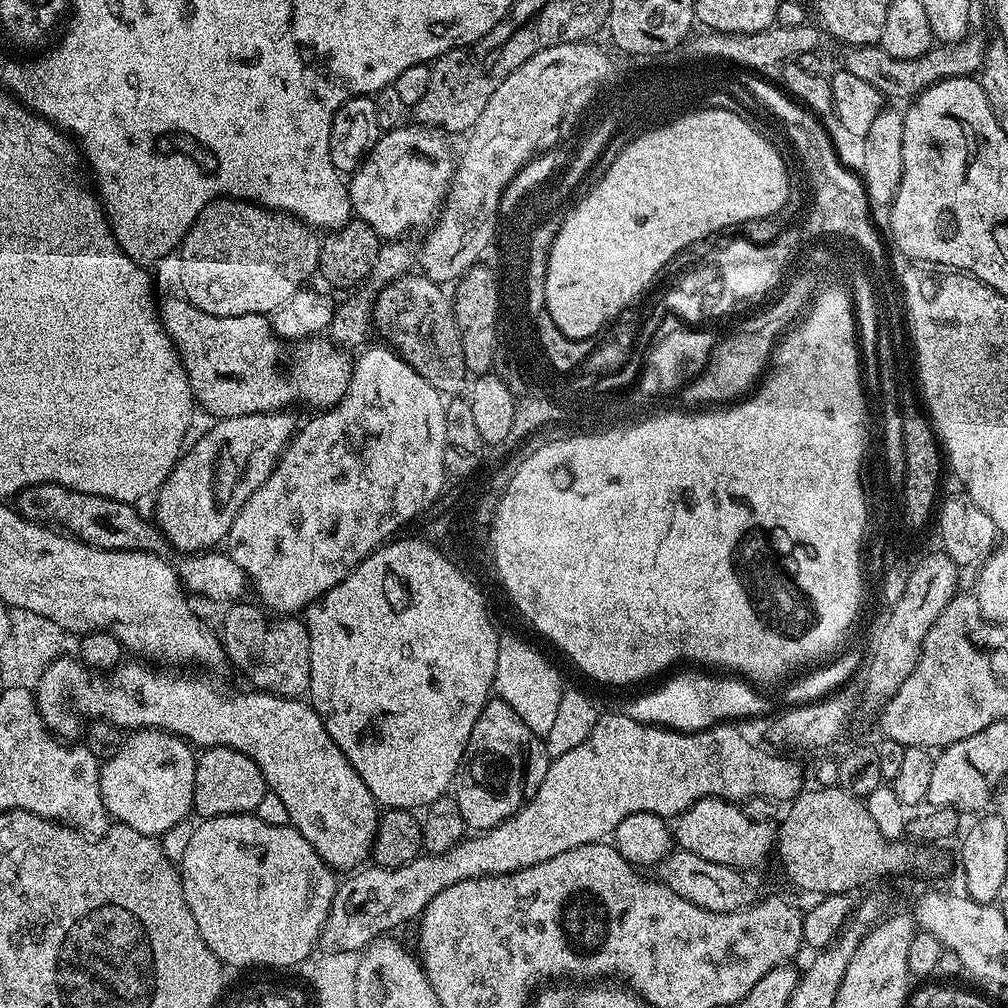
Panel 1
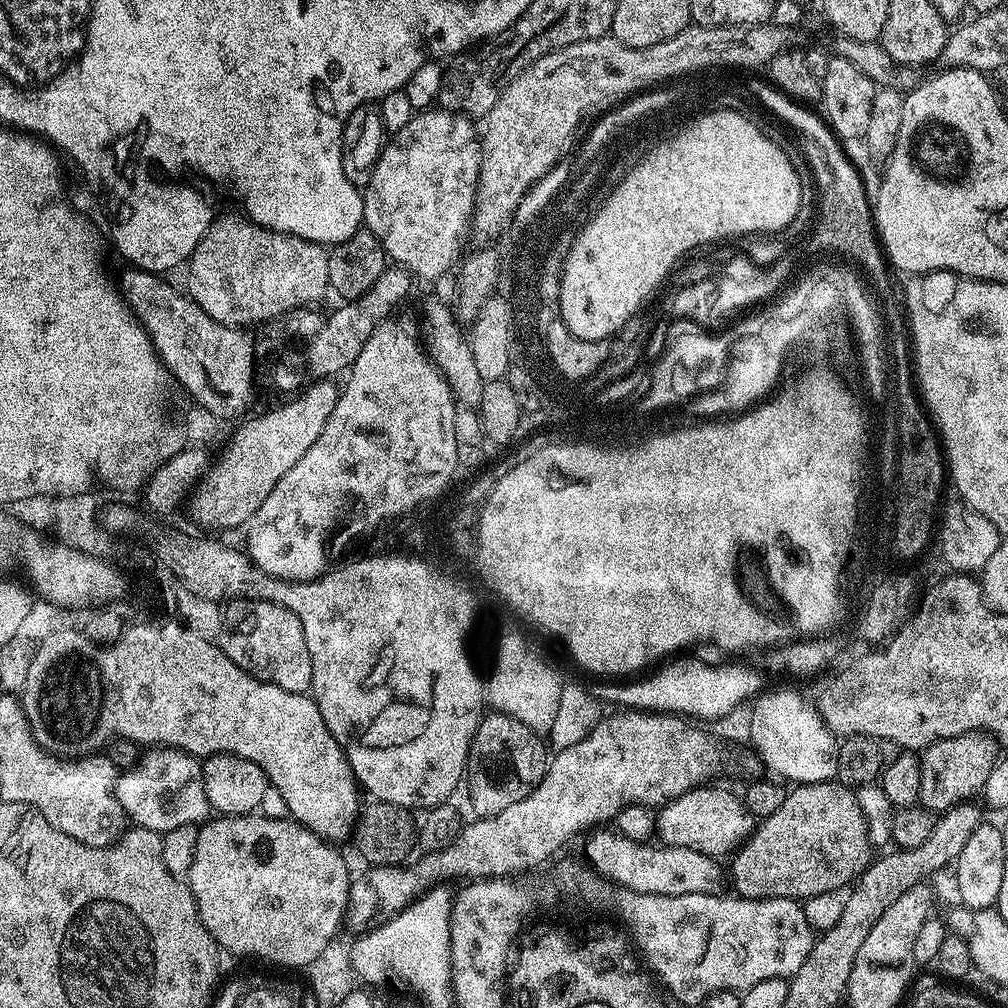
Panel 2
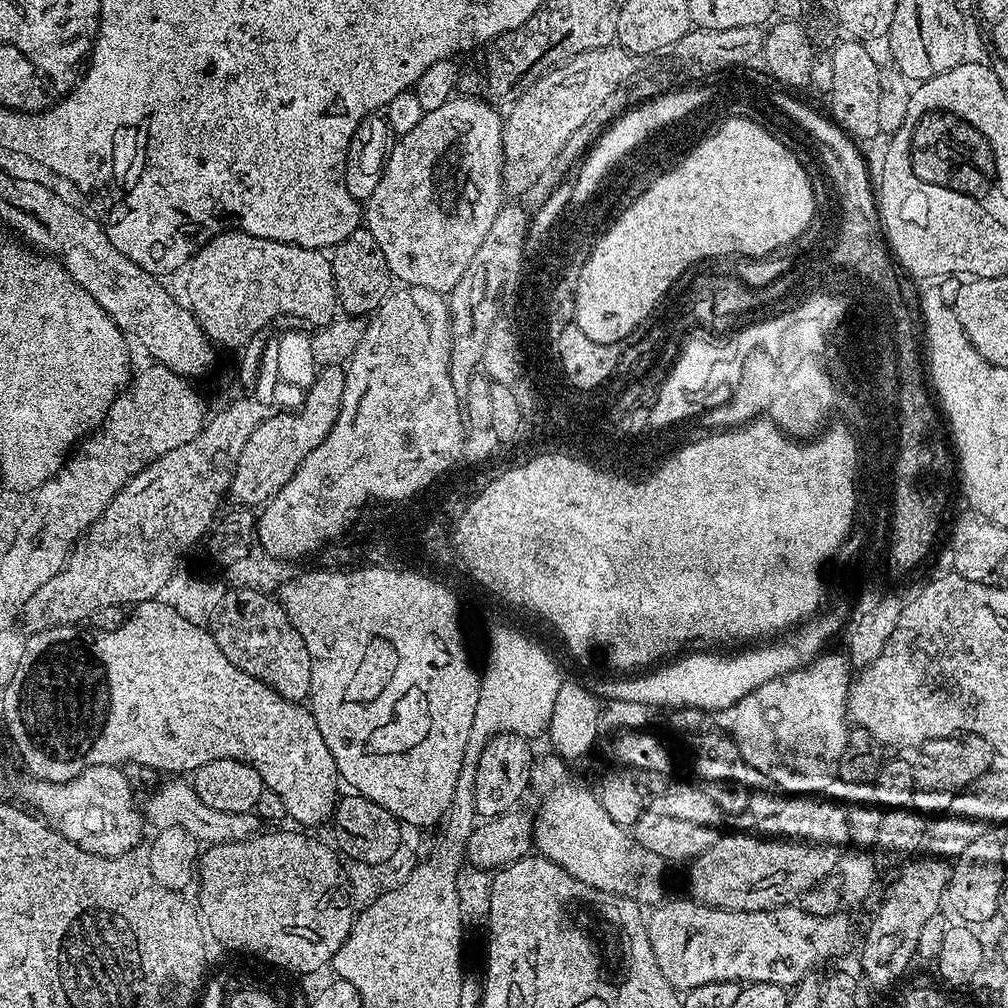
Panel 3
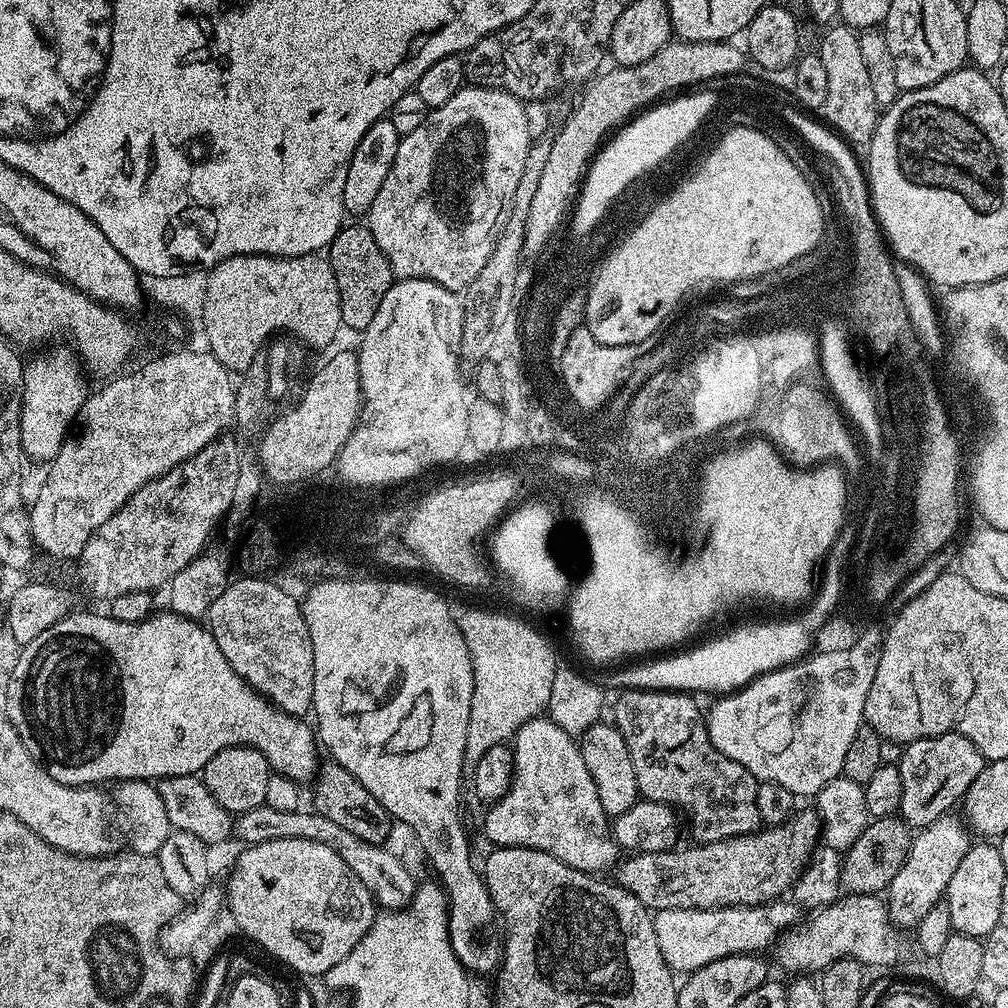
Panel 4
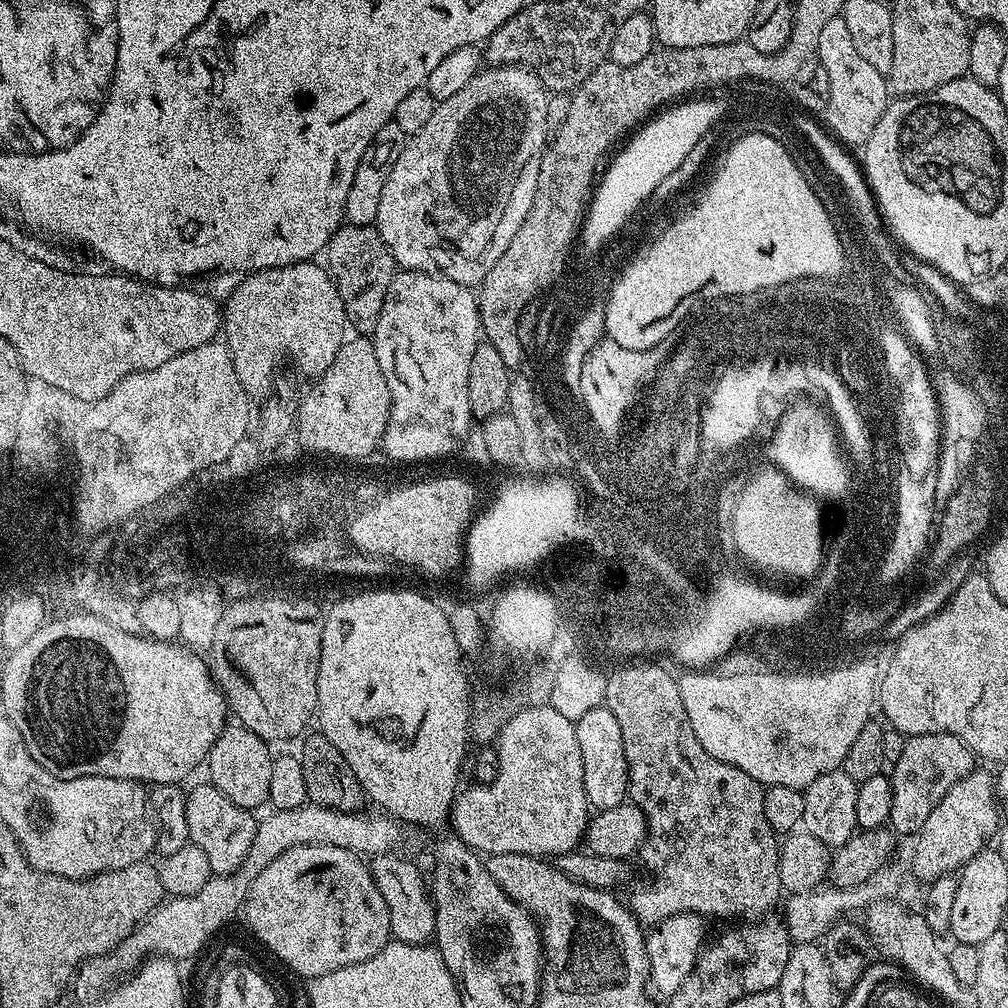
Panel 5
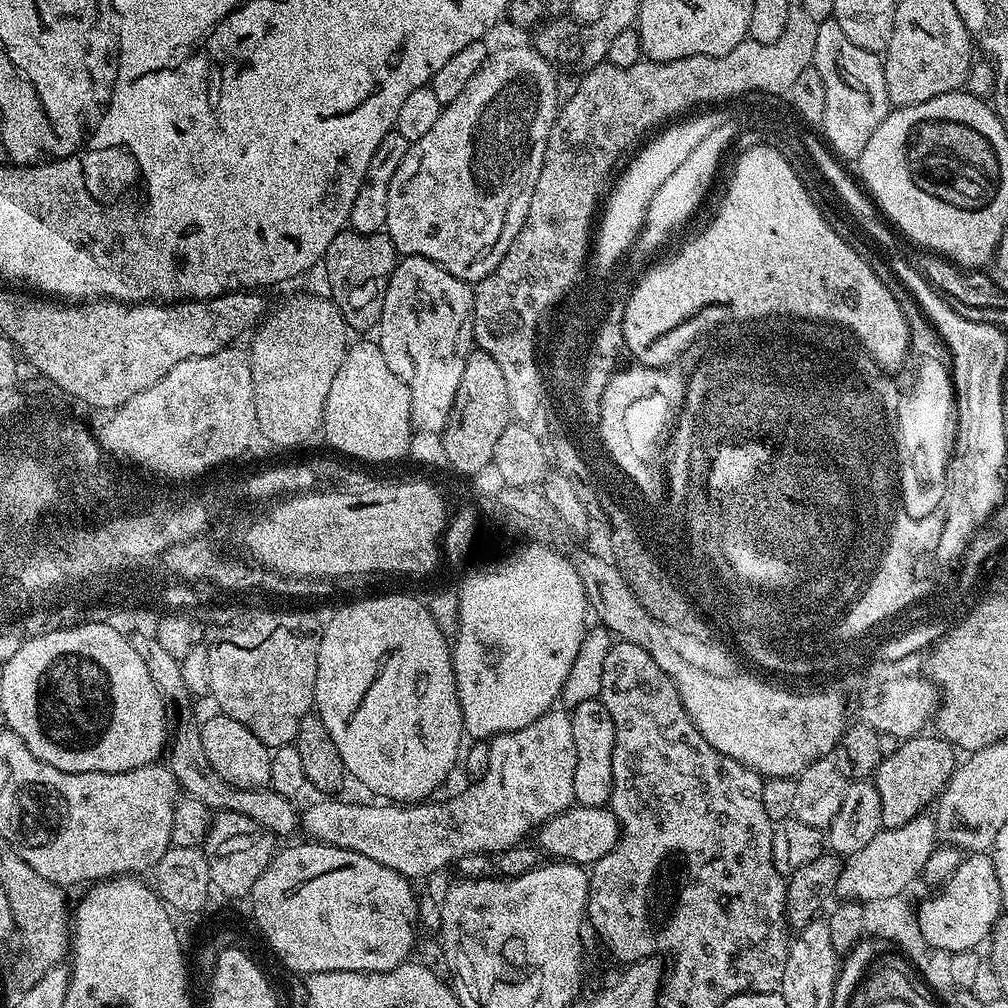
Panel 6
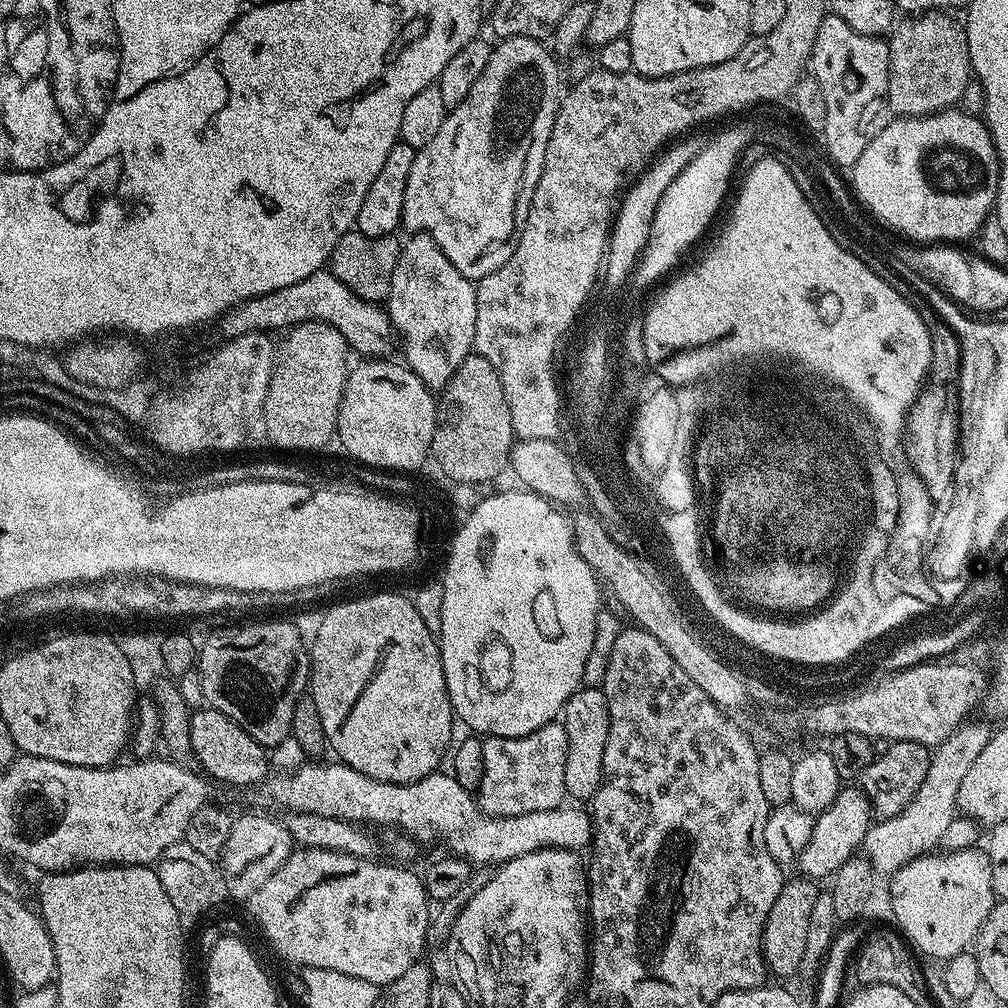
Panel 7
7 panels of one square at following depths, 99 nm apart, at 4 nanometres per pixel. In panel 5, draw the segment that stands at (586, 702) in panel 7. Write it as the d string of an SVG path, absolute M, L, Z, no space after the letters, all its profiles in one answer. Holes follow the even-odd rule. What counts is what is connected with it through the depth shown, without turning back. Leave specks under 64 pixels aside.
M603 706L587 711L582 718L575 720L578 734L578 750L582 750L582 782L586 786L586 798L593 809L605 812L628 800L628 767L626 750L622 746L622 730L618 727L618 718L610 714Z

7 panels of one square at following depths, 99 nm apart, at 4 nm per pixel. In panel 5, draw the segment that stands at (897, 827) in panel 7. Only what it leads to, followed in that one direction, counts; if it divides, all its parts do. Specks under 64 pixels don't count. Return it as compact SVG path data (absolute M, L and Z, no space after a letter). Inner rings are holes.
M886 866L876 873L871 880L853 888L821 886L815 892L789 895L782 904L782 919L785 928L788 929L788 939L792 941L793 945L815 944L823 941L824 935L830 930L830 926L834 926L840 919L852 914L855 908L862 910L871 906L876 900L895 897L896 887L900 884L900 872L892 867Z

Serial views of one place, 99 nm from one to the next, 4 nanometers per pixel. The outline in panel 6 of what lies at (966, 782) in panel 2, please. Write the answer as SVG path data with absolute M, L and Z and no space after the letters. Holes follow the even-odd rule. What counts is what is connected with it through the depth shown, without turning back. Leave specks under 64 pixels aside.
M917 734L901 739L897 748L881 759L874 773L874 783L878 796L882 798L882 822L884 828L906 826L915 816L921 815L924 808L933 803L944 791L948 779L956 770L957 749L939 734Z

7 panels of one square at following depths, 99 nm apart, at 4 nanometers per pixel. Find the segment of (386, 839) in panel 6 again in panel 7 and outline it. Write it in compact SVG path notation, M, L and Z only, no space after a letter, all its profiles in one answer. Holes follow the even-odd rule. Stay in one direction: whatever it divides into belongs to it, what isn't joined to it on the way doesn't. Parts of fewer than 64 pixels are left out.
M553 722L534 730L534 734L526 734L522 738L502 738L490 736L484 740L484 773L478 789L478 803L483 812L489 816L517 816L518 814L530 814L534 810L550 810L559 808L566 800L566 730L563 723Z

